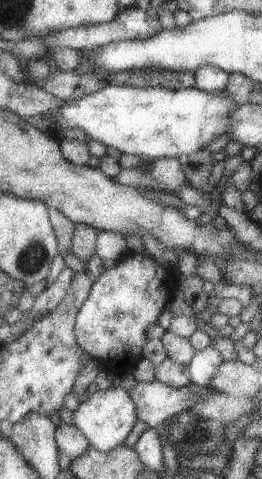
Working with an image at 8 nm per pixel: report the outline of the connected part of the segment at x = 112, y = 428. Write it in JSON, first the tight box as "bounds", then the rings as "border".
{"bounds":[72,387,138,452],"border":[[[109,387],[97,390],[89,399],[82,401],[72,411],[72,429],[84,435],[89,446],[96,450],[108,452],[118,445],[124,444],[132,427],[138,421],[134,399],[122,387]]]}

